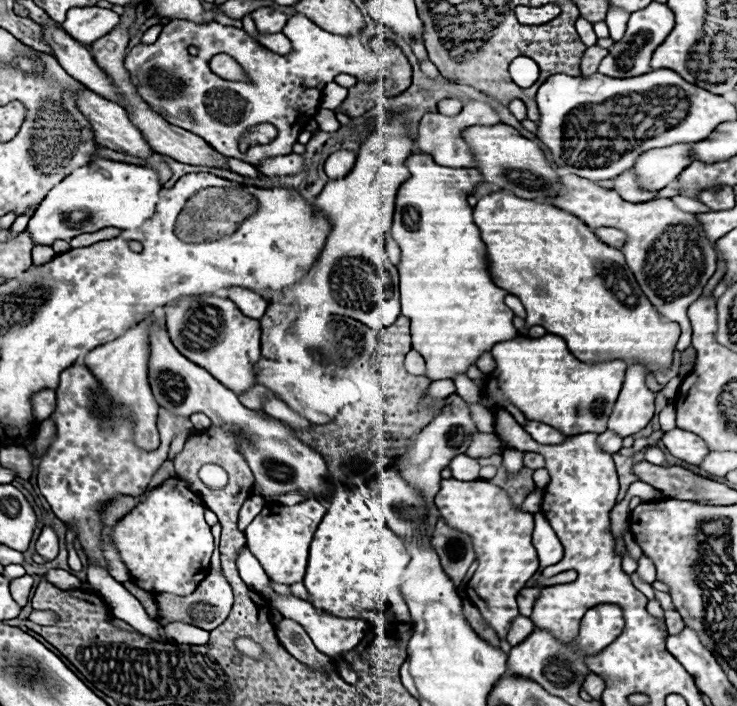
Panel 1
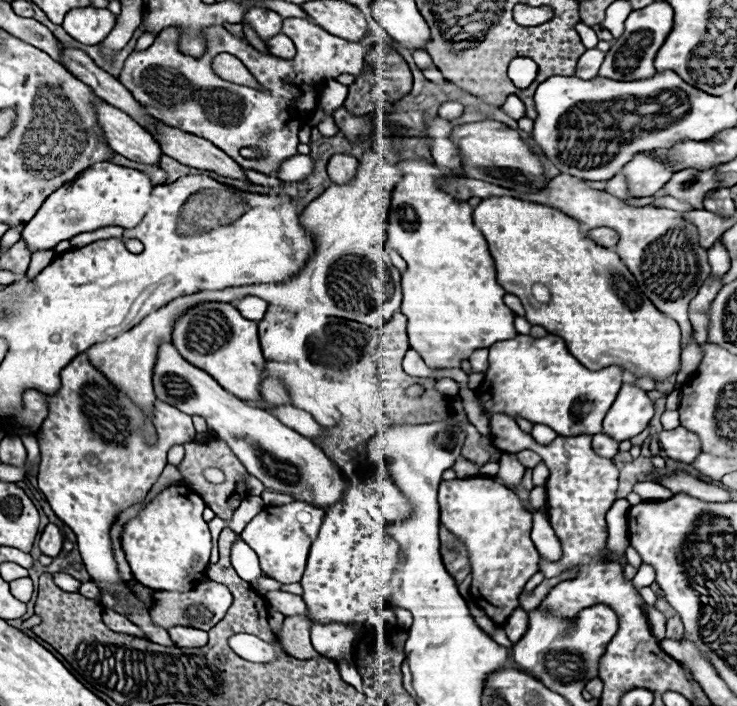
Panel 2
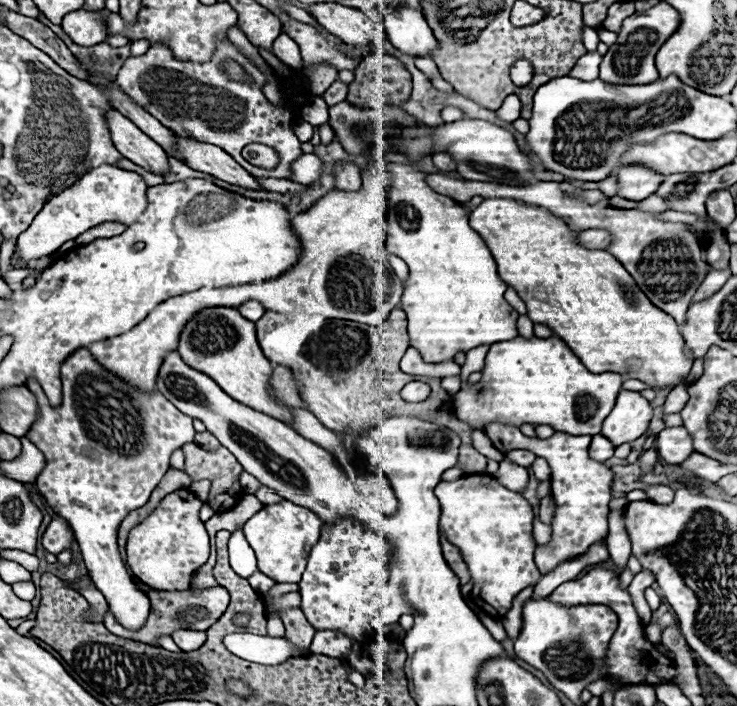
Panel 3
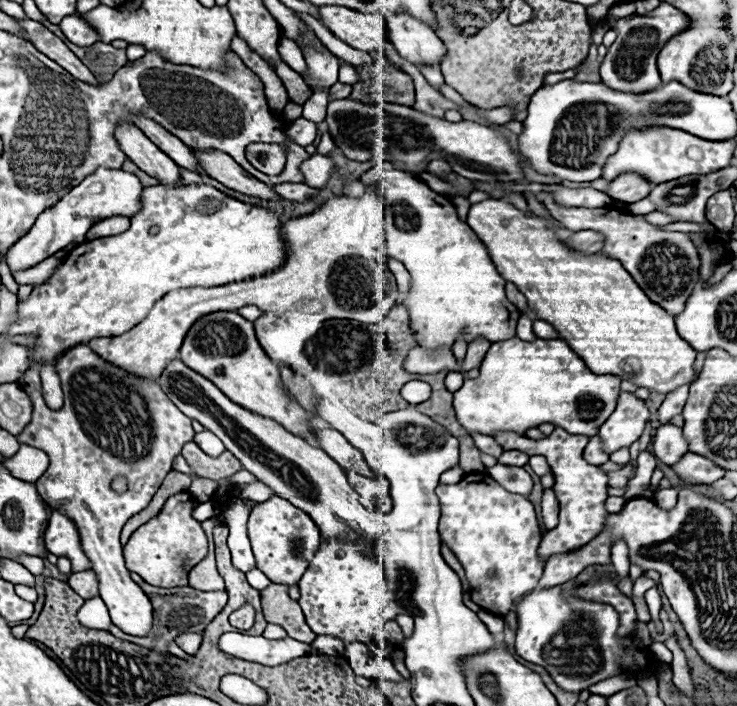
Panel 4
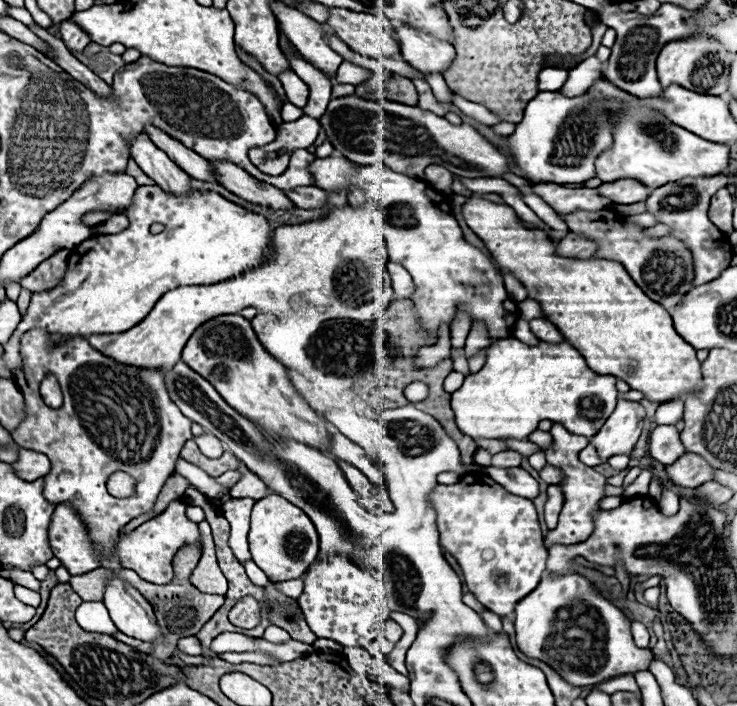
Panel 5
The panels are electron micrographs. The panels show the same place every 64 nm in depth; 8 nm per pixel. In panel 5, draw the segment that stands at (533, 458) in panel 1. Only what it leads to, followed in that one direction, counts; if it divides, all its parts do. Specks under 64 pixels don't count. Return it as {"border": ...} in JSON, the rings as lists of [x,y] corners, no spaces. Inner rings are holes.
{"border":[[[504,450],[492,456],[492,466],[496,468],[512,468],[512,466],[520,466],[520,462],[522,462],[522,454],[510,452],[510,450]]]}

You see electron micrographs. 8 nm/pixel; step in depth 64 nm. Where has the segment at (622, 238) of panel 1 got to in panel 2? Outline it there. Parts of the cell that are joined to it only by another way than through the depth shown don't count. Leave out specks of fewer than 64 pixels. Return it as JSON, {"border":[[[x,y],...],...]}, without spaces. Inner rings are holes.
{"border":[[[594,228],[588,234],[596,244],[606,248],[614,248],[618,244],[618,232],[614,232],[612,228]]]}

